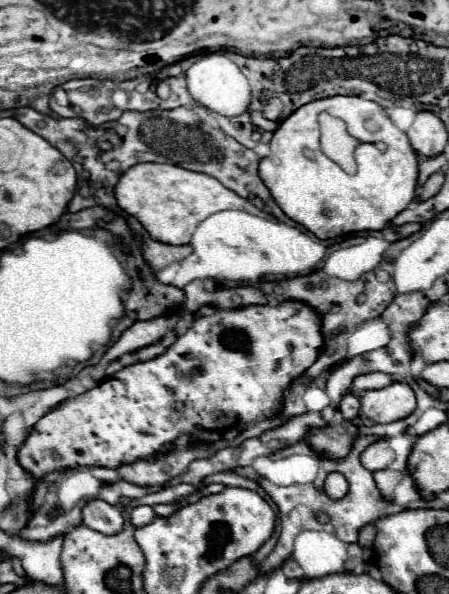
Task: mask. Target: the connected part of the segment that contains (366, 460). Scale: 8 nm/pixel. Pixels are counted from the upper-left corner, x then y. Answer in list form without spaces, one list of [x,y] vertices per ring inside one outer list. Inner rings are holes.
[[[378,440],[378,442],[370,444],[370,446],[362,452],[362,456],[360,456],[362,466],[364,466],[366,470],[370,470],[370,472],[384,470],[394,458],[396,458],[396,454],[394,454],[394,450],[388,446],[386,440]]]

